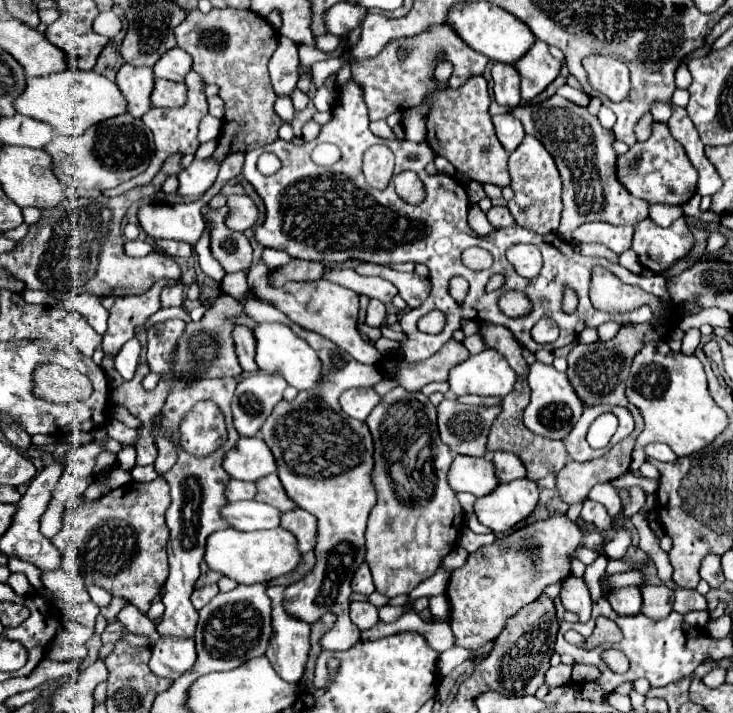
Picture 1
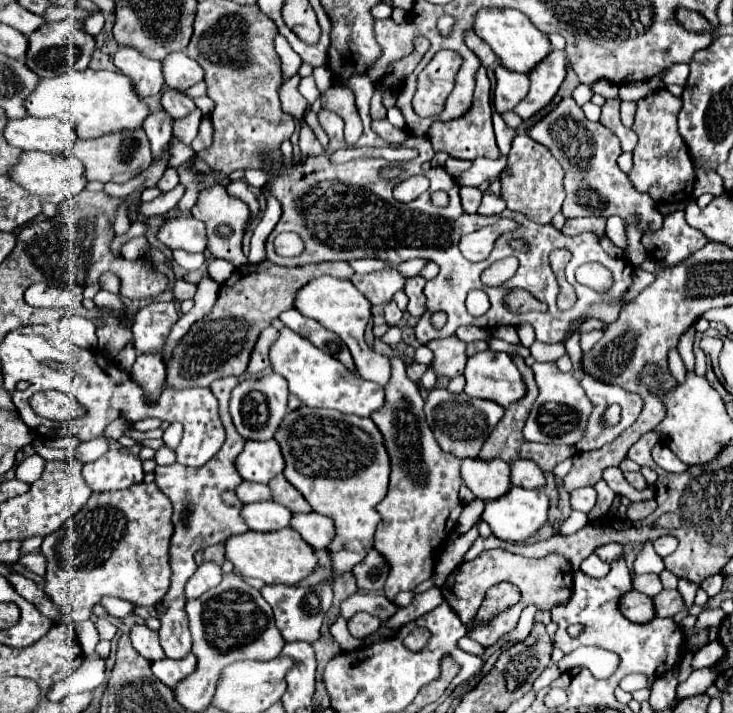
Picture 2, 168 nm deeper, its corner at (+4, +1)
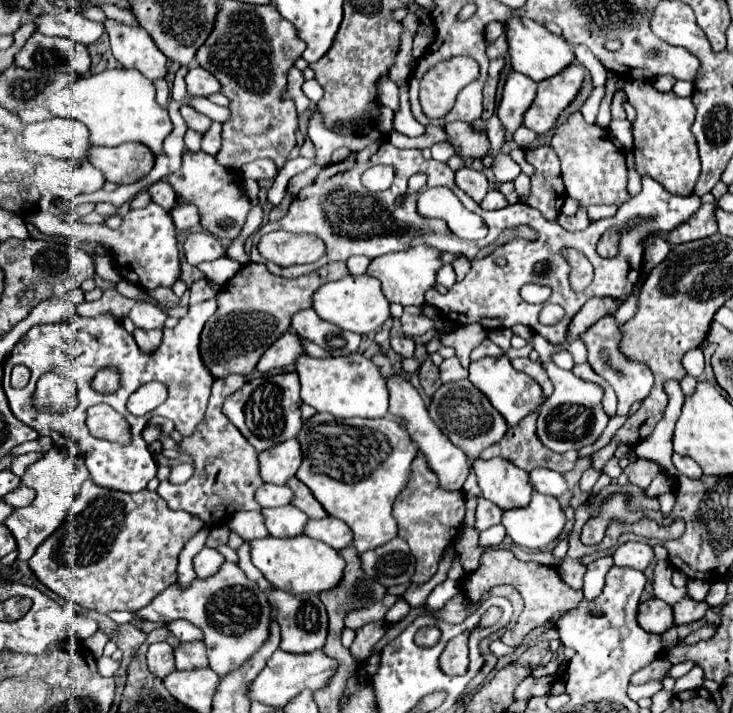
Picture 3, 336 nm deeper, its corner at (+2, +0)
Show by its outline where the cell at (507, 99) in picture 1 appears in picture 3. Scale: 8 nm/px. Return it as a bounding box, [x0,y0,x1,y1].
[497,72,537,144]

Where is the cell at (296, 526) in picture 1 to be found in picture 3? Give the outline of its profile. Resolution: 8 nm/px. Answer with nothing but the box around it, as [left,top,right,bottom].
[305,516,353,550]

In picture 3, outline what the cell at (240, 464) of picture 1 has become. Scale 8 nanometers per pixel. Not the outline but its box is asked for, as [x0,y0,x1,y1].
[259,438,303,484]

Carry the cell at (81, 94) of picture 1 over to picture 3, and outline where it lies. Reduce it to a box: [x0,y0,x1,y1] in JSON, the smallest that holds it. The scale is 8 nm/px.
[47,70,173,156]

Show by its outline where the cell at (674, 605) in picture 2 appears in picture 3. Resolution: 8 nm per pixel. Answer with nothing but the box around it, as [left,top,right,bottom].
[673,598,707,624]

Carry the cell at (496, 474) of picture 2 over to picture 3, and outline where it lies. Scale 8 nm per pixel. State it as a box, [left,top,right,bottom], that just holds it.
[473,458,533,510]

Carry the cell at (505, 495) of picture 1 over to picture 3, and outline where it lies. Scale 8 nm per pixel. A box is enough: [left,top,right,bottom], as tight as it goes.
[501,492,567,550]

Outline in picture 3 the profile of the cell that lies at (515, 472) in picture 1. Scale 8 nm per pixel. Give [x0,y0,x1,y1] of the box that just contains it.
[529,468,567,498]

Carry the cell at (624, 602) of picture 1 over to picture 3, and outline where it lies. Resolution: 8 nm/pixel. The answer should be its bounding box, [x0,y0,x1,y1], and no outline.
[637,598,675,634]

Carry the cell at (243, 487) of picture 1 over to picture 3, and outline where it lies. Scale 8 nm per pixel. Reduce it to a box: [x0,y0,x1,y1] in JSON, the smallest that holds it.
[255,484,293,508]

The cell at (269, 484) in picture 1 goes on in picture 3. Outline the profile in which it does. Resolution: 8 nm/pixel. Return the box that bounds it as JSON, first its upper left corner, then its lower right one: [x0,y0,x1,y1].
[287,478,329,518]

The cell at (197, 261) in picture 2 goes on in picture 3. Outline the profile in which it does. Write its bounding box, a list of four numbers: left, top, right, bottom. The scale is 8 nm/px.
[197,256,241,286]

